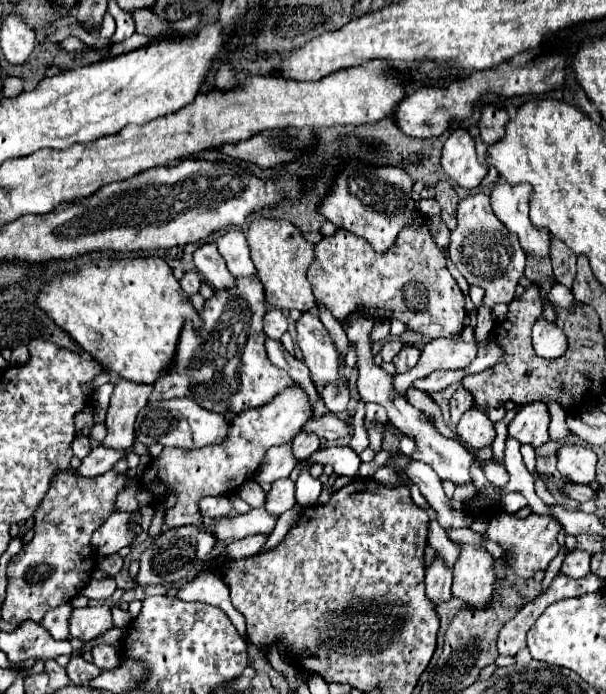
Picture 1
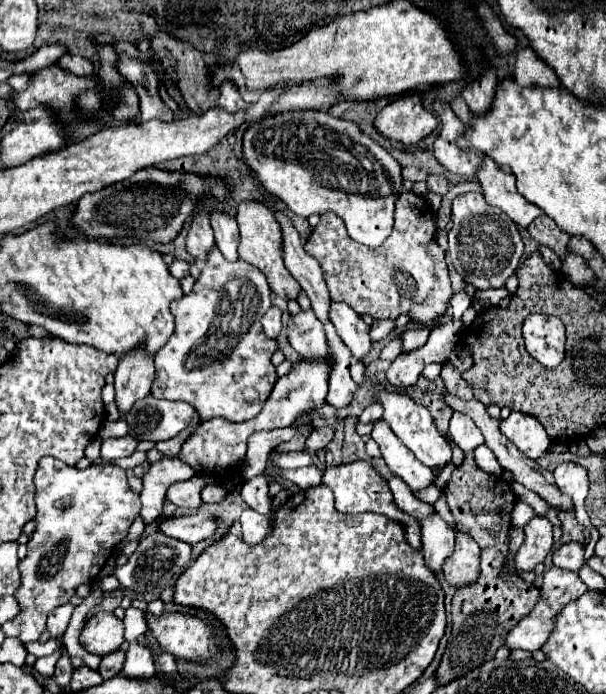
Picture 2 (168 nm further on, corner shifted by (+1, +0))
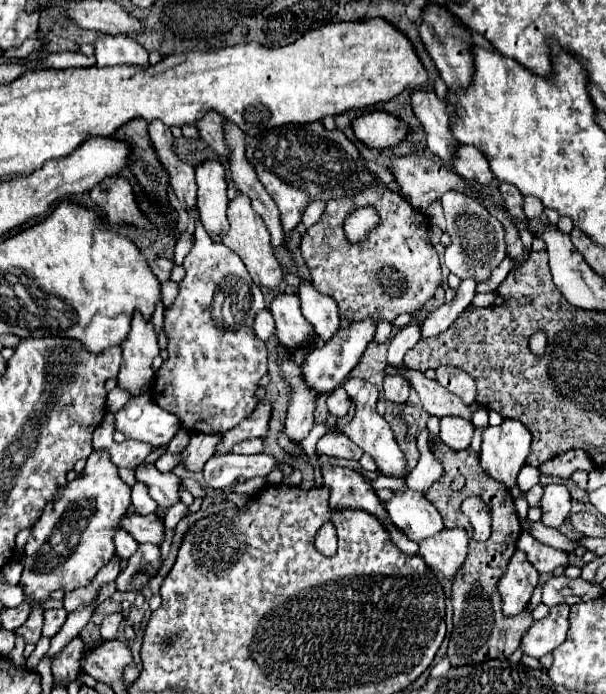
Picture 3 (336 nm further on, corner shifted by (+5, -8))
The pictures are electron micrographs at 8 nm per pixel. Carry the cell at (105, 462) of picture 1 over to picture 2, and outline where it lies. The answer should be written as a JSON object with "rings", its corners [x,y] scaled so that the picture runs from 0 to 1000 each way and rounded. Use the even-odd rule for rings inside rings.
{"rings":[[[219,628],[170,634],[170,640],[167,640],[167,663],[170,666],[186,666],[193,660],[219,654],[223,646],[226,646],[226,634]]]}

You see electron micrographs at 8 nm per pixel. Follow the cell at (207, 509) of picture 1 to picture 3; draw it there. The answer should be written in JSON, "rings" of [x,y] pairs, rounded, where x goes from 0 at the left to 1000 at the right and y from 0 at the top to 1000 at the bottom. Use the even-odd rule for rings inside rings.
{"rings":[[[233,669],[223,677],[226,695],[236,695],[246,703],[246,715],[269,732],[279,732],[295,723],[295,689],[285,680],[262,680],[252,669]]]}

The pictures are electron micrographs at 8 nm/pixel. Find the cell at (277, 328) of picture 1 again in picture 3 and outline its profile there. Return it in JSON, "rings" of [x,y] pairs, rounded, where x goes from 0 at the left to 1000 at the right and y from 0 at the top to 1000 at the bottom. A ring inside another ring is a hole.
{"rings":[[[431,447],[424,455],[421,455],[421,481],[431,487],[431,490],[444,490],[450,481],[454,481],[454,461],[450,455],[444,452],[444,447]]]}

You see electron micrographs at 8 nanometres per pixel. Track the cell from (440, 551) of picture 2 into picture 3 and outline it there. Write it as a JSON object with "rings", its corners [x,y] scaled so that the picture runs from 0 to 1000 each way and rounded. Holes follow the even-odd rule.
{"rings":[[[675,703],[649,706],[649,715],[635,723],[635,735],[642,752],[685,781],[734,761],[718,729],[698,712]]]}

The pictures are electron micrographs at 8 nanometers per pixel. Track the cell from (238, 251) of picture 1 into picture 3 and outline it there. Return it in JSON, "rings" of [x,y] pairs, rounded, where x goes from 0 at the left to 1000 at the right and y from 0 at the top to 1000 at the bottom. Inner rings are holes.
{"rings":[[[338,231],[322,239],[325,256],[325,300],[332,308],[332,320],[342,329],[345,340],[361,346],[361,337],[378,329],[375,323],[375,262],[371,242],[361,231]]]}

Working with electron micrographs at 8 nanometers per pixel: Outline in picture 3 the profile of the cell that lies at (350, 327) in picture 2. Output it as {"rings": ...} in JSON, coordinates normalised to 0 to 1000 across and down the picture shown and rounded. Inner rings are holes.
{"rings":[[[497,406],[490,427],[497,432],[497,450],[507,464],[517,467],[530,490],[543,490],[559,476],[559,452],[550,429],[533,427],[510,406]]]}

